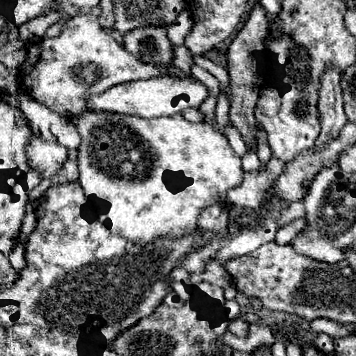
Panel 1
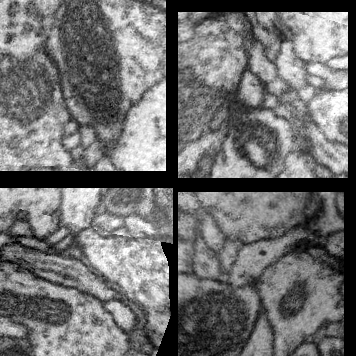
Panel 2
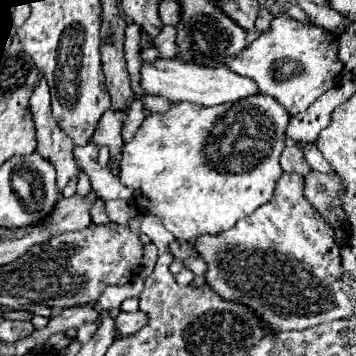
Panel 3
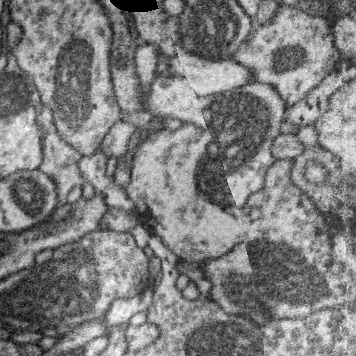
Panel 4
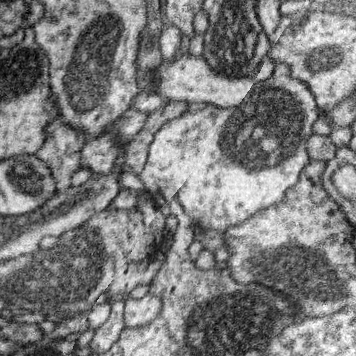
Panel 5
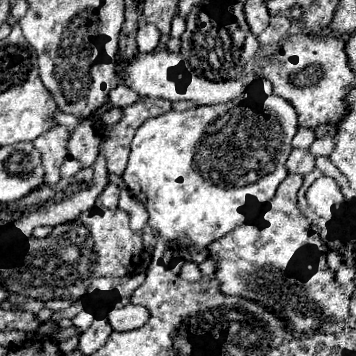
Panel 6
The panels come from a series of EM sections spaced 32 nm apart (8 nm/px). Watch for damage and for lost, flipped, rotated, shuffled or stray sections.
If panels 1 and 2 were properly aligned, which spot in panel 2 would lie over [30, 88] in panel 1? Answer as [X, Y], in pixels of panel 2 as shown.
[298, 252]

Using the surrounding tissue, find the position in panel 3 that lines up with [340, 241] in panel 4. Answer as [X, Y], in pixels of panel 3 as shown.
[350, 259]

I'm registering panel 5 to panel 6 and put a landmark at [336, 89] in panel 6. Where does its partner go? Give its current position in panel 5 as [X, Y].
[355, 72]

